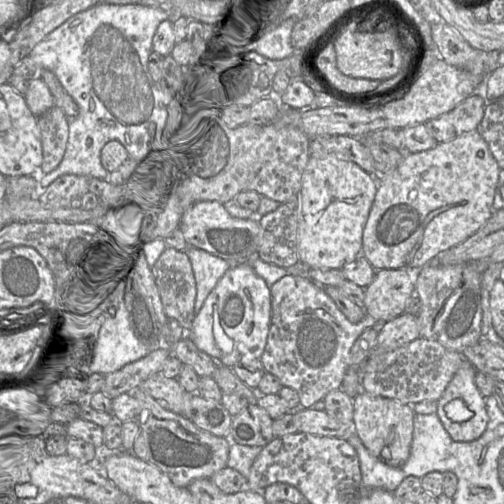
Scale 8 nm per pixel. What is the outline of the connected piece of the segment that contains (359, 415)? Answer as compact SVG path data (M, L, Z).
M366 392L354 398L355 433L369 453L390 467L403 466L410 456L413 440L413 406Z

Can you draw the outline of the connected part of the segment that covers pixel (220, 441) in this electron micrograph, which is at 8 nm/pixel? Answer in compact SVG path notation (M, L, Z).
M141 388L130 393L140 404L141 412L136 419L141 430L148 434L149 460L165 473L177 487L187 488L199 478L211 478L227 466L231 441L199 429L183 415L170 411L163 404L146 394Z

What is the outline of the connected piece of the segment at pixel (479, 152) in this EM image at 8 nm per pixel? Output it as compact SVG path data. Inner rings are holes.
M477 130L465 132L449 142L421 152L404 152L399 166L381 175L378 189L363 230L362 254L378 271L405 268L417 272L435 257L464 242L493 215L493 201L501 168L487 142Z

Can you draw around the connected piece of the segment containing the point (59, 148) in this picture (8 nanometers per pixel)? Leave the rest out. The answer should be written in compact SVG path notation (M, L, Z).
M57 105L36 117L43 149L40 168L46 174L55 169L64 156L69 136L69 118Z

